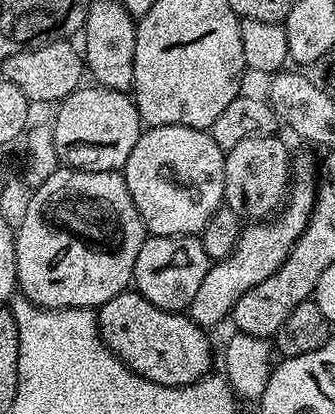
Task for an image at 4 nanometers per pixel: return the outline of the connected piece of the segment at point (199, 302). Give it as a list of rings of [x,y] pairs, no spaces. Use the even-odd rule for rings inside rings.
[[[307,158],[300,162],[298,159],[293,166],[293,177],[285,205],[278,211],[277,217],[274,220],[255,220],[244,225],[233,253],[227,258],[218,259],[208,268],[205,280],[201,280],[201,288],[197,288],[197,296],[193,296],[189,307],[189,317],[198,326],[212,328],[222,318],[226,319],[237,300],[241,300],[241,296],[245,296],[249,288],[261,284],[261,280],[269,280],[269,276],[283,266],[283,261],[305,232],[311,214],[315,211],[316,189],[316,167],[311,167]]]

